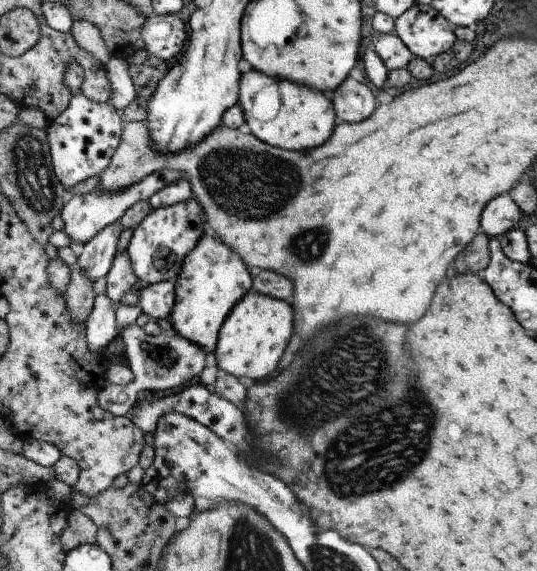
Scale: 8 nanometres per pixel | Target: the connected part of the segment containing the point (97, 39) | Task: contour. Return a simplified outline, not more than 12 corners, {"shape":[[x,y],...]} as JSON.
{"shape":[[75,20],[70,33],[79,48],[104,65],[109,55],[99,28]]}

